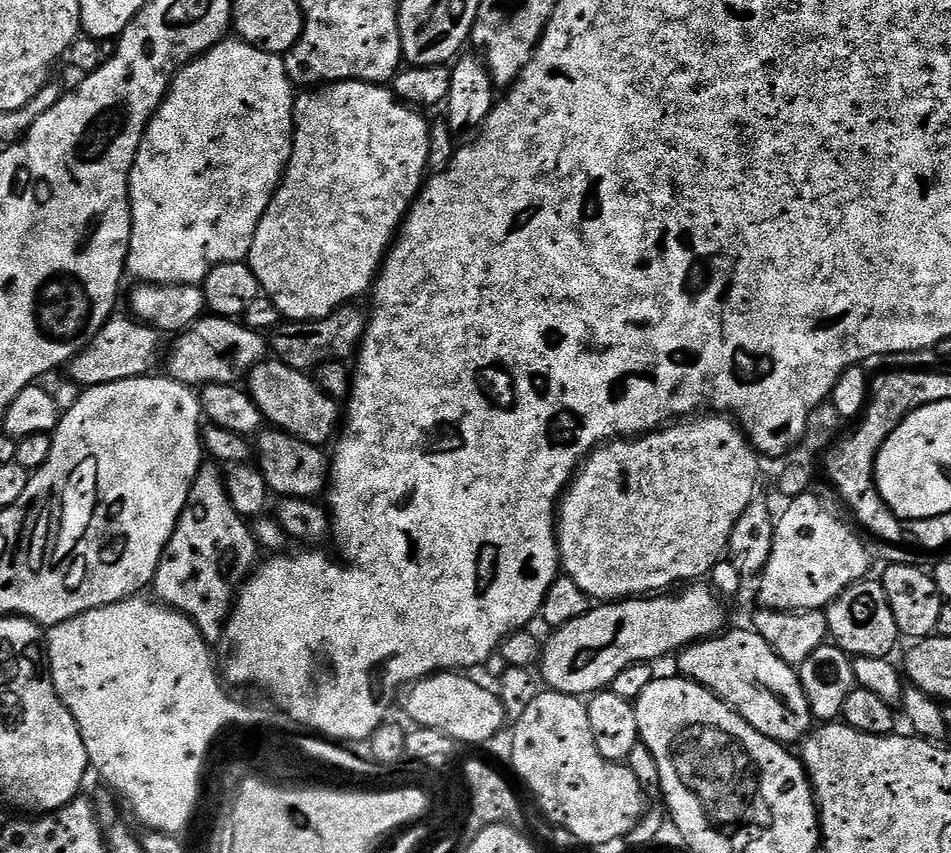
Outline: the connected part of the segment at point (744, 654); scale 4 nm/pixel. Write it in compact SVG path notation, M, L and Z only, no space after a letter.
M755 630L747 631L725 631L707 640L699 640L697 644L689 644L678 656L679 675L702 685L703 688L715 694L742 718L746 718L746 722L750 722L754 730L766 734L766 738L785 746L799 745L814 728L810 702L806 702L806 694L800 685L800 673L793 665L782 662L782 658L774 654L774 650Z

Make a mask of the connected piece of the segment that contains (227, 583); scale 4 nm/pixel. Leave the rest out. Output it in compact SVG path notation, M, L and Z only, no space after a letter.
M201 463L174 534L158 562L154 596L159 603L190 617L209 642L223 637L224 625L228 623L236 597L257 567L258 545L249 525L230 502L221 465Z

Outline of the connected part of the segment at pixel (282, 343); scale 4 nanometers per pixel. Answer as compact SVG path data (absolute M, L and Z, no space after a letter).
M345 306L331 312L321 320L298 320L281 323L270 336L270 352L275 359L281 360L299 372L311 373L322 363L332 360L351 361L357 355L364 329L368 327L368 316L360 313L356 306Z

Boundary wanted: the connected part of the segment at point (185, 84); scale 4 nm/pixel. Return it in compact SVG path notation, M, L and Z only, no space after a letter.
M228 38L214 45L209 52L177 72L167 96L160 104L160 109L152 115L152 121L144 131L140 149L136 151L136 167L133 168L130 178L128 197L132 199L132 237L128 247L126 272L129 277L133 276L133 281L141 284L203 285L215 264L247 261L260 220L270 206L272 195L280 187L280 179L284 177L284 171L288 168L288 159L292 157L293 107L294 85L288 77L284 56L258 50L239 38Z

